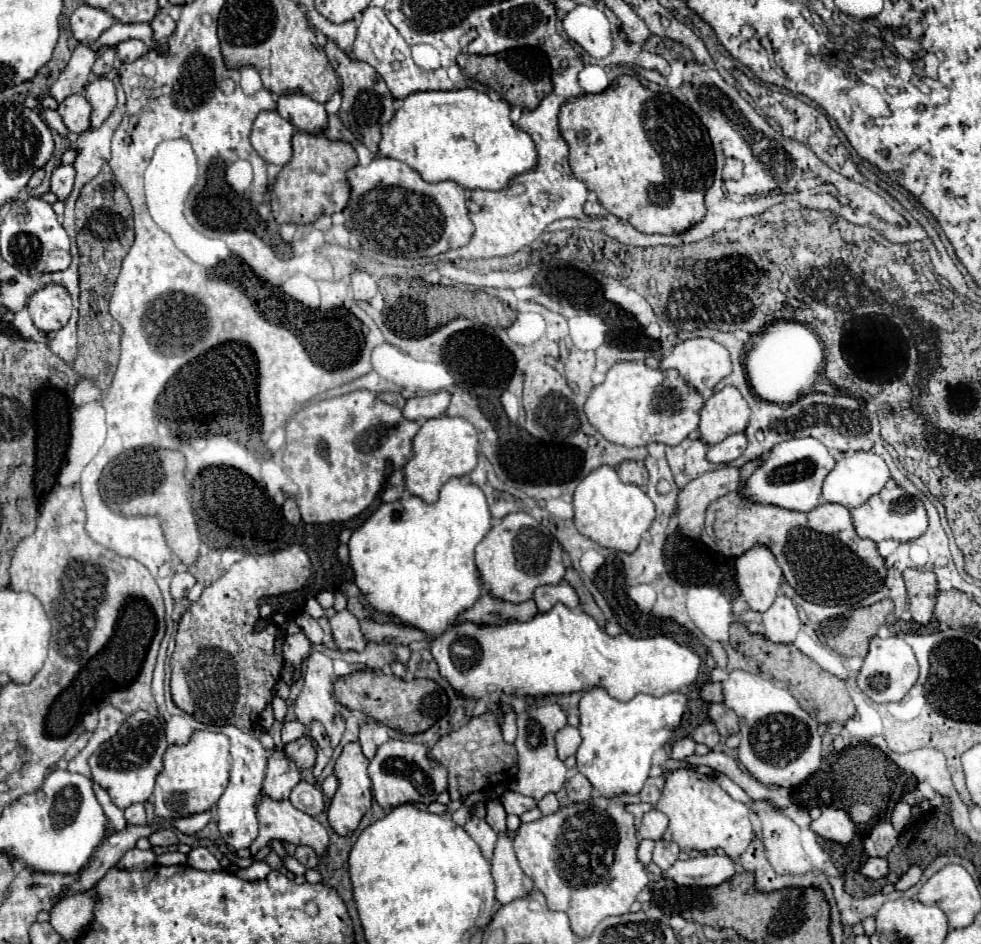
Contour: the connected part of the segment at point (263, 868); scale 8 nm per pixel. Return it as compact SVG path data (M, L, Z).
M254 861L250 867L240 869L236 875L238 875L240 879L244 879L244 881L262 881L262 879L268 877L270 871L272 871L272 869L270 869L264 861Z

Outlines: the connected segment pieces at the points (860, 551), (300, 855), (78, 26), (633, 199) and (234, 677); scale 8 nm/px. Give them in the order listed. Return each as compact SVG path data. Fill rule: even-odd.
M756 457L742 465L740 487L734 493L720 497L708 505L706 533L714 539L718 551L726 557L738 557L756 541L764 543L776 555L786 581L806 599L820 605L850 605L846 597L868 597L882 589L886 581L886 563L880 557L876 543L858 537L850 509L838 503L822 503L814 511L800 513L776 505L752 503L742 489L750 475L764 463ZM816 531L816 533L810 533Z
M306 845L296 847L294 857L296 857L304 867L308 867L308 869L314 869L314 867L318 865L318 855L316 855L316 851L314 851L312 847L306 847Z
M86 3L80 5L70 17L72 35L85 45L90 44L90 41L94 41L94 39L98 39L98 35L114 23L116 23L114 15L110 15L108 11L104 11L100 7L92 7Z
M620 75L602 93L566 101L560 109L560 133L570 147L570 167L576 179L598 195L608 213L626 219L638 231L650 235L682 233L706 215L704 195L712 187L716 169L712 141L698 115L670 93L654 93L636 77Z
M288 545L286 549L264 553L264 555L244 555L242 561L234 563L218 581L208 585L200 599L192 603L180 619L176 633L176 649L170 659L172 667L172 699L174 703L206 725L236 725L242 731L252 731L258 723L258 715L270 705L274 697L274 685L280 679L284 667L284 633L278 629L254 631L260 619L258 601L276 593L290 593L300 589L310 577L310 559L300 545Z

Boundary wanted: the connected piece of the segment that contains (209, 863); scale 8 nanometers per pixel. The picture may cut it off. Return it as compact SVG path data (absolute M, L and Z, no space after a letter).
M194 847L188 853L188 865L194 869L200 869L200 871L218 871L220 869L218 859L206 847Z

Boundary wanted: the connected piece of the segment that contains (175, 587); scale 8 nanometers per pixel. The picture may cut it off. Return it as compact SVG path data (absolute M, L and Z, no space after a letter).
M182 571L182 573L176 573L174 579L172 579L172 597L174 599L182 599L184 593L196 583L196 577L190 573L190 571Z

